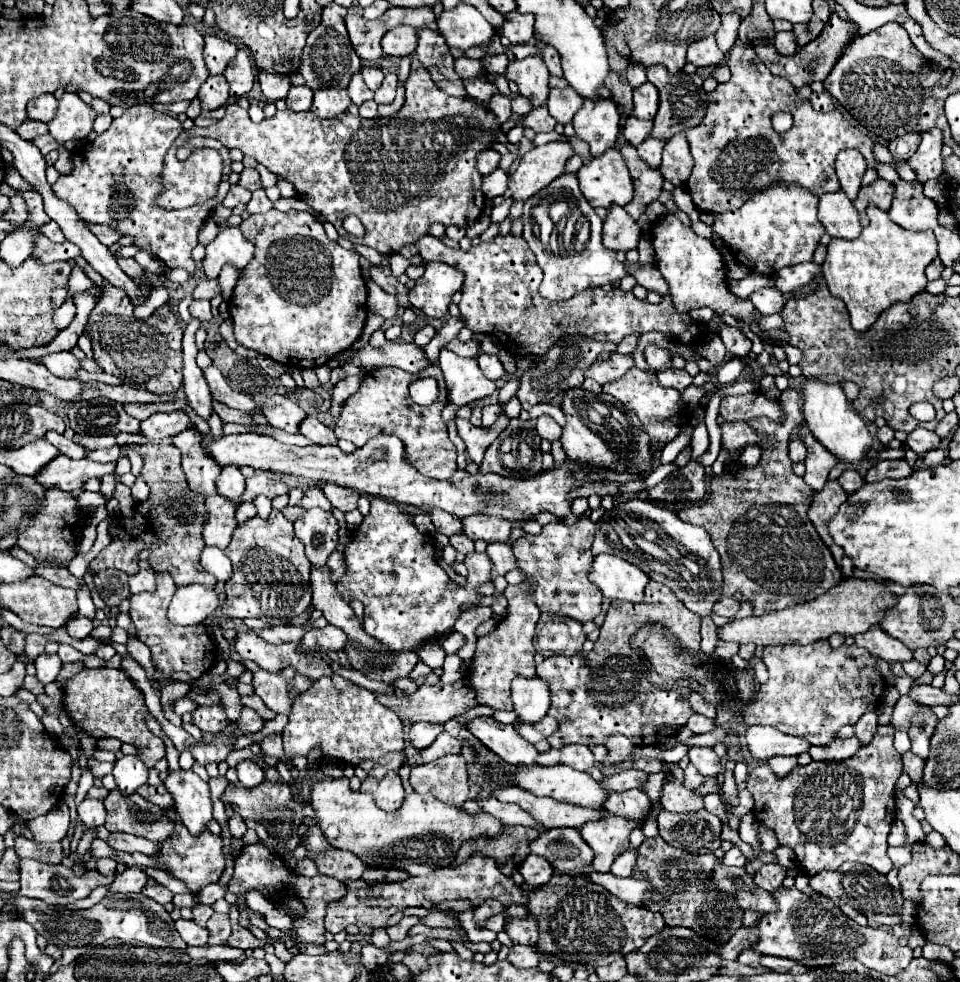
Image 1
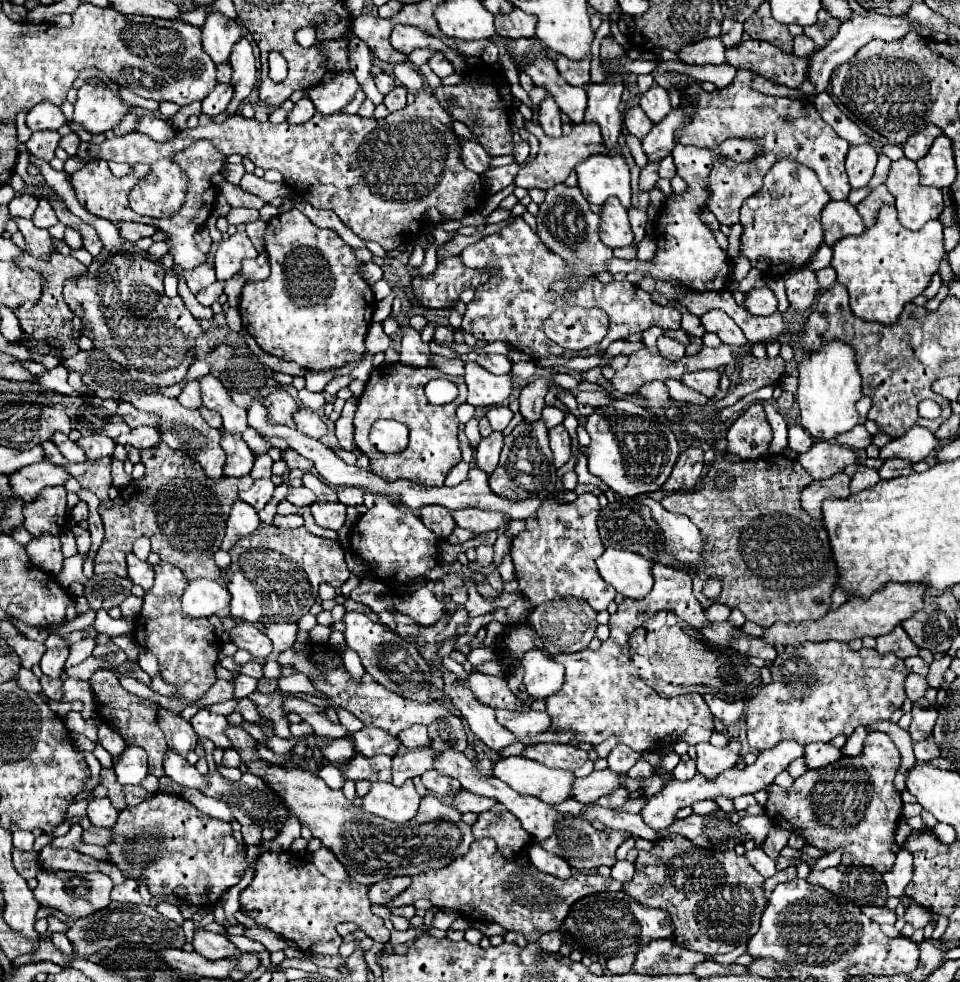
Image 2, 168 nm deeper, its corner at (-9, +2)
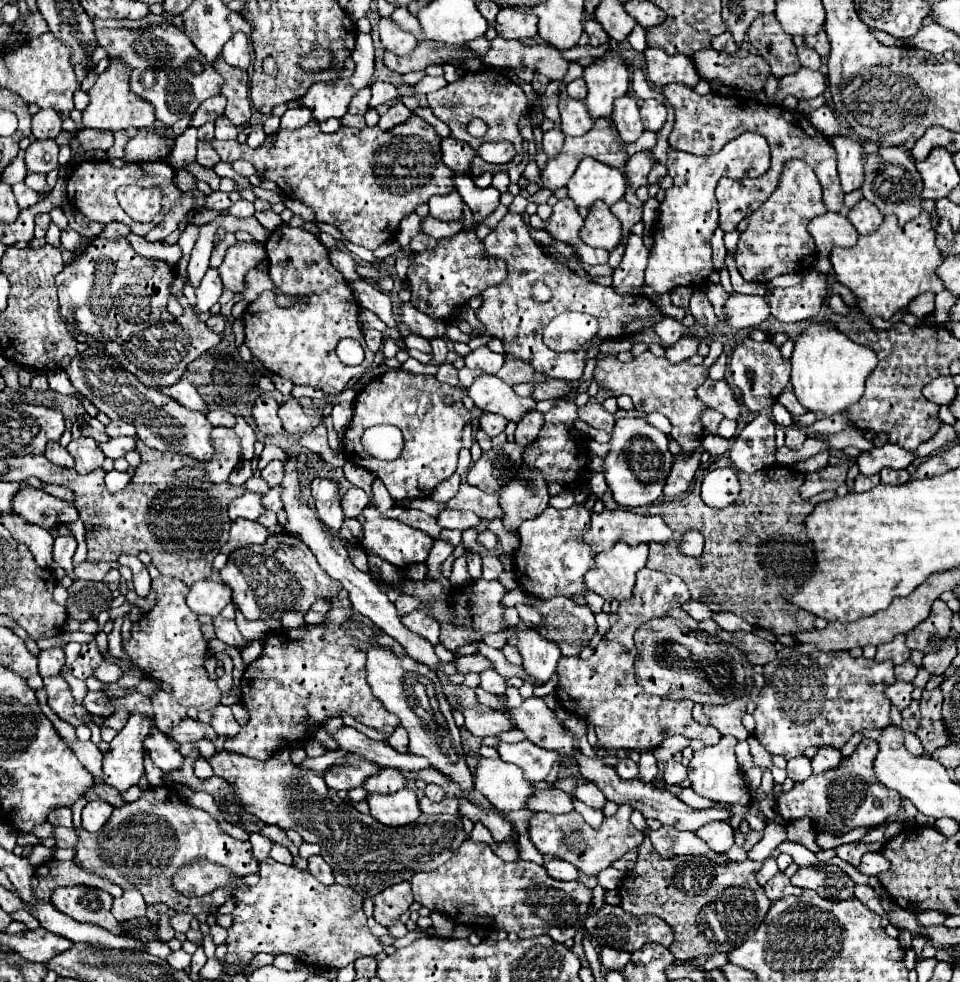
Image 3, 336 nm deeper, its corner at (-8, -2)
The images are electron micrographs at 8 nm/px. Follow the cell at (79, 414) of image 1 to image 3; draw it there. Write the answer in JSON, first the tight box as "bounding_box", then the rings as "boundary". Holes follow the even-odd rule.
{"bounding_box":[72,414,108,442],"boundary":[[[84,414],[84,416],[80,416],[80,418],[76,418],[76,422],[72,424],[72,438],[80,438],[80,436],[90,436],[90,438],[94,438],[96,442],[106,442],[108,440],[108,434],[104,434],[104,424],[98,420],[98,418],[94,418],[94,416],[90,416],[90,414]]]}

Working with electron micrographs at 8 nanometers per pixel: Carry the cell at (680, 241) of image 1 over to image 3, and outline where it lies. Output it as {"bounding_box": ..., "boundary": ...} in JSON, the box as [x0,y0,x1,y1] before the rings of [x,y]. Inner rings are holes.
{"bounding_box":[646,134,770,294],"boundary":[[[740,134],[728,142],[720,152],[710,156],[694,156],[688,152],[668,148],[668,174],[674,186],[666,190],[666,198],[660,204],[660,218],[654,230],[654,246],[650,250],[646,266],[646,284],[656,292],[664,294],[676,286],[700,288],[708,284],[708,276],[714,272],[710,236],[718,226],[718,202],[714,188],[718,178],[744,176],[756,178],[770,168],[770,148],[760,134]]]}

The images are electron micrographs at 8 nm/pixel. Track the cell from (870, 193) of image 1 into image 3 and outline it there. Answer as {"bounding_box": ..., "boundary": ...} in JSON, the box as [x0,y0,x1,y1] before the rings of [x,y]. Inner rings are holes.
{"bounding_box":[848,200,884,234],"boundary":[[[860,200],[848,214],[848,220],[856,226],[858,234],[872,234],[874,230],[878,230],[878,226],[884,220],[884,214],[880,214],[880,210],[876,208],[876,204],[868,202],[868,200]]]}

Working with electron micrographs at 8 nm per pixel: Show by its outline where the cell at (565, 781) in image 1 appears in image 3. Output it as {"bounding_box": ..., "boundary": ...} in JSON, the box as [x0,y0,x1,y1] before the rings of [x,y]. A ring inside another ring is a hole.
{"bounding_box":[474,758,536,810],"boundary":[[[482,758],[478,762],[474,788],[500,810],[526,808],[528,800],[536,794],[534,782],[528,782],[518,766],[492,758]]]}

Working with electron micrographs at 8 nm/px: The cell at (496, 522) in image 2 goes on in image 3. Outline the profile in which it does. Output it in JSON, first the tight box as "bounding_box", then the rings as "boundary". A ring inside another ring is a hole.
{"bounding_box":[438,510,482,530],"boundary":[[[442,510],[438,514],[438,524],[442,528],[454,528],[454,530],[468,530],[468,528],[478,528],[482,520],[472,514],[472,512],[460,512],[460,510]]]}

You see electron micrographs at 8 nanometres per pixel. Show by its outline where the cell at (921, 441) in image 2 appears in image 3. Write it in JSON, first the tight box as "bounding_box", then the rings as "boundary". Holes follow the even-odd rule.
{"bounding_box":[856,444,916,474],"boundary":[[[884,444],[880,448],[874,448],[870,452],[862,452],[856,458],[856,464],[862,474],[878,474],[882,468],[906,468],[916,460],[916,454],[912,450],[904,450],[902,446],[896,444]]]}

